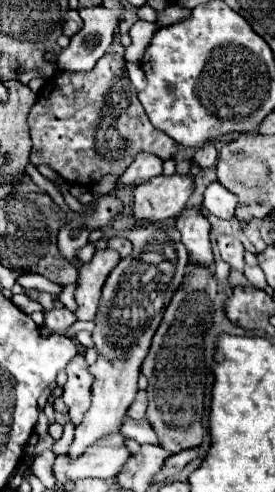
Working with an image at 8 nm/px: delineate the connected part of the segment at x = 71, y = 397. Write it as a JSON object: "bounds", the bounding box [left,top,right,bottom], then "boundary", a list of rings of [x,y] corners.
{"bounds":[62,355,94,425],"boundary":[[[76,355],[66,365],[66,373],[68,373],[68,381],[64,385],[62,399],[70,409],[70,421],[78,425],[86,409],[90,407],[90,389],[94,383],[94,375],[88,371],[88,363],[82,355]]]}

